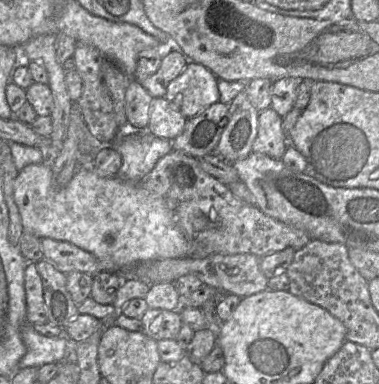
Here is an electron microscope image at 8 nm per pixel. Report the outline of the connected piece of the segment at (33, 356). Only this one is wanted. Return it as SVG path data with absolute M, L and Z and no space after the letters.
M31 324L21 328L21 338L27 348L19 362L19 368L36 367L48 363L61 363L67 354L68 337L47 337L35 331Z

